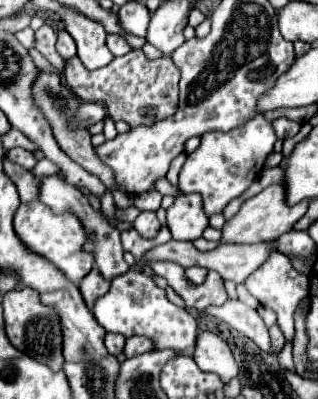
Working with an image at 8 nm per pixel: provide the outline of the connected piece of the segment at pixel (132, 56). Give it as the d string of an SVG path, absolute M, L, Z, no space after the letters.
M129 51L123 57L115 57L107 67L89 71L83 63L73 57L65 63L65 83L73 89L73 93L81 101L97 101L105 103L111 119L121 119L131 127L155 123L157 119L165 119L177 111L179 97L179 71L171 59L155 59L149 61L143 51Z

